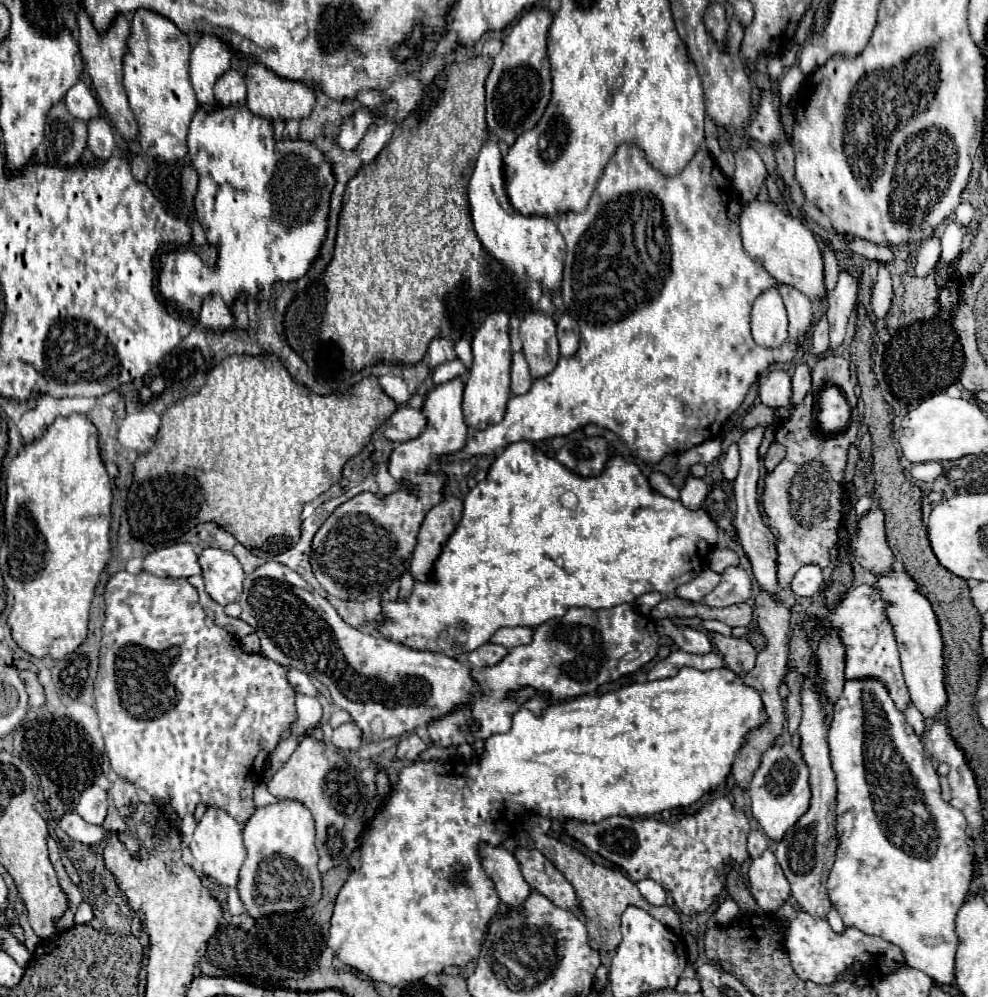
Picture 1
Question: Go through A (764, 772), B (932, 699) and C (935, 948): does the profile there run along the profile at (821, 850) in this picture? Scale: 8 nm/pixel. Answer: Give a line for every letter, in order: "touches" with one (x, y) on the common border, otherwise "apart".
A: touches (810, 796)
B: apart
C: touches (835, 818)

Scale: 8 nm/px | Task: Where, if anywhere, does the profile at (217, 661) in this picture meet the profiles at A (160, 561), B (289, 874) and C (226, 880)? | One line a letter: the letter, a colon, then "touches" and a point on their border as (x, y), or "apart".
A: touches (164, 577)
B: touches (250, 816)
C: touches (226, 813)

